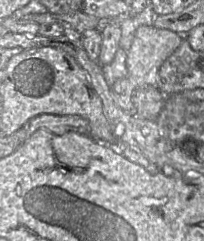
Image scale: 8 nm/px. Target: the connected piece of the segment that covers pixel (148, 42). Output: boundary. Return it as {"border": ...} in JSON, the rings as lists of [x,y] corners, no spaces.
{"border":[[[154,25],[137,28],[127,51],[128,77],[137,86],[158,87],[158,73],[163,62],[180,46],[184,37]]]}

